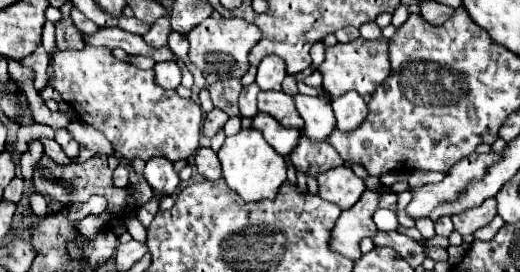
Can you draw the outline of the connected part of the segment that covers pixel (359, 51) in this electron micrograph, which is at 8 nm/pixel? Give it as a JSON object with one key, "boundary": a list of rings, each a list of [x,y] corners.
{"boundary":[[[358,37],[350,43],[338,43],[334,47],[326,49],[326,59],[318,67],[318,71],[324,77],[324,91],[330,95],[330,99],[336,99],[344,95],[346,91],[358,91],[360,95],[372,95],[374,89],[388,77],[390,73],[390,61],[388,61],[388,39],[380,37],[374,41],[366,41]]]}

